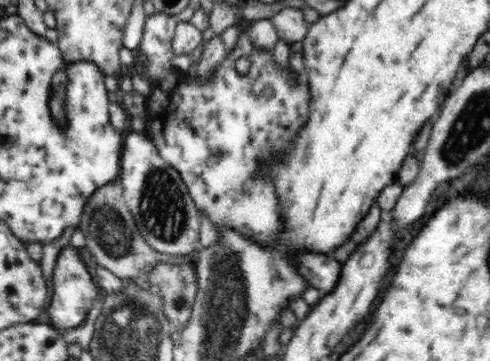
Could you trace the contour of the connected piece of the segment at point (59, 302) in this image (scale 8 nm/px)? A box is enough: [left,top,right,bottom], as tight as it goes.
[45,244,99,332]

